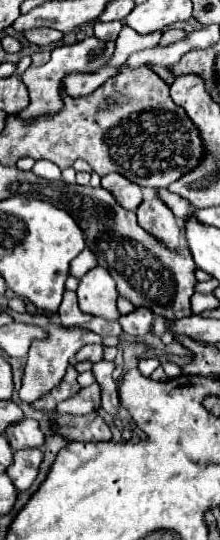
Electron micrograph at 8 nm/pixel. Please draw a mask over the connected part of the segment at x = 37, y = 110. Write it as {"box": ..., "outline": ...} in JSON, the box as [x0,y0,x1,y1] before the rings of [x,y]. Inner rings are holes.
{"box":[17,36,115,122],"outline":[[[95,36],[91,38],[85,38],[77,44],[71,44],[71,46],[57,46],[53,52],[51,52],[51,60],[39,68],[27,68],[21,76],[21,80],[25,82],[27,90],[29,90],[29,96],[31,96],[31,104],[21,110],[17,116],[23,120],[23,122],[35,122],[37,118],[41,116],[51,116],[51,114],[57,114],[59,112],[59,98],[57,98],[57,84],[61,82],[61,78],[73,70],[79,70],[79,72],[95,72],[97,68],[101,68],[113,54],[113,48],[115,44],[113,42],[101,42],[97,40]]]}

